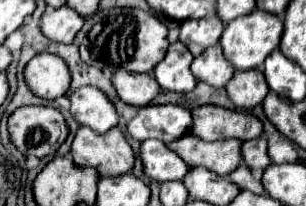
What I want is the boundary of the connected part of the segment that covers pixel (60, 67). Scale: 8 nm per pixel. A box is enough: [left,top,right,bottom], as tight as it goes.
[25,53,69,99]

